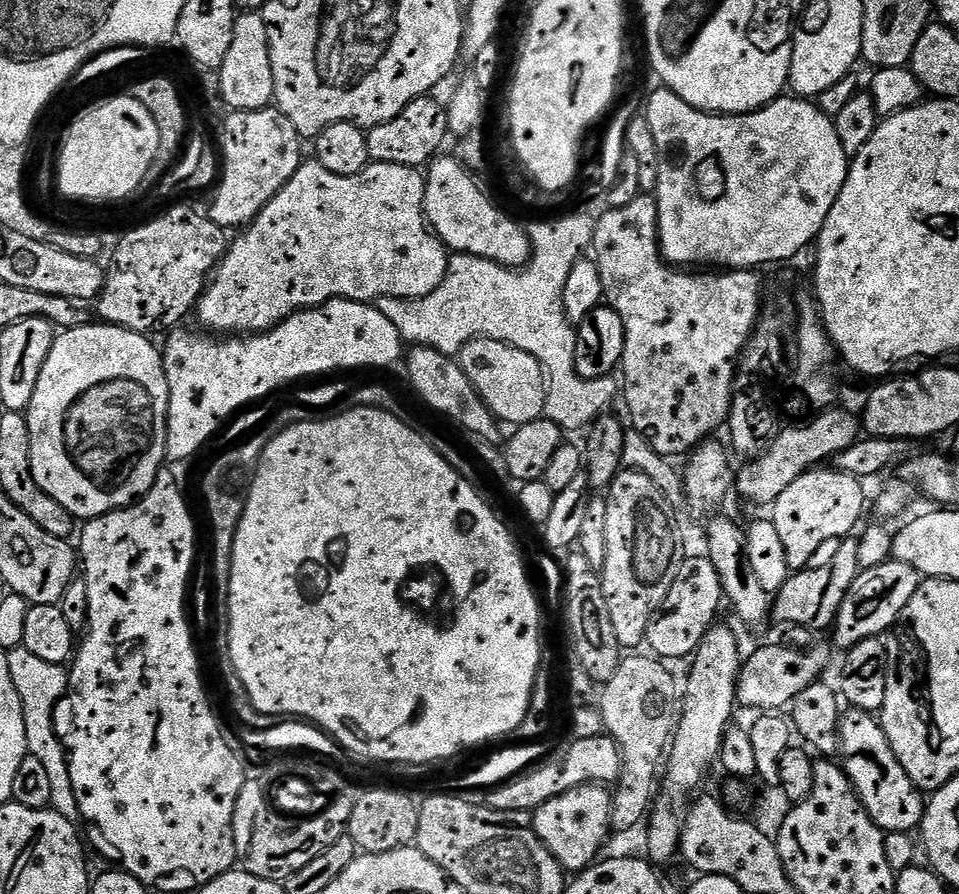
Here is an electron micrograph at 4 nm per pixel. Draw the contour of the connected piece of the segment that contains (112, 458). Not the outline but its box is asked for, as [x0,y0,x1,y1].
[26,322,168,522]

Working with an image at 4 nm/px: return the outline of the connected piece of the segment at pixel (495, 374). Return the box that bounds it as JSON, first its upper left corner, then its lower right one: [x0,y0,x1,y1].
[458,336,544,426]

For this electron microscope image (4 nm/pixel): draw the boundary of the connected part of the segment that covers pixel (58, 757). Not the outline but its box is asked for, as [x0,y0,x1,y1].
[8,646,81,821]

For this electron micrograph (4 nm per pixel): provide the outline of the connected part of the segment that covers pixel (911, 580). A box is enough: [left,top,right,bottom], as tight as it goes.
[834,559,922,650]

